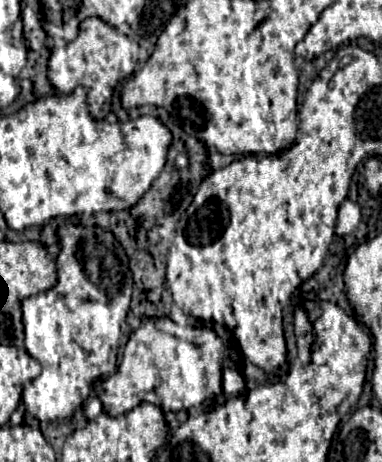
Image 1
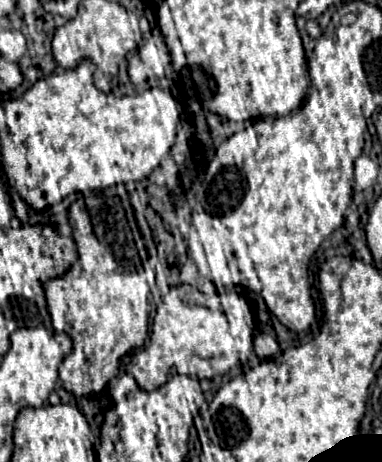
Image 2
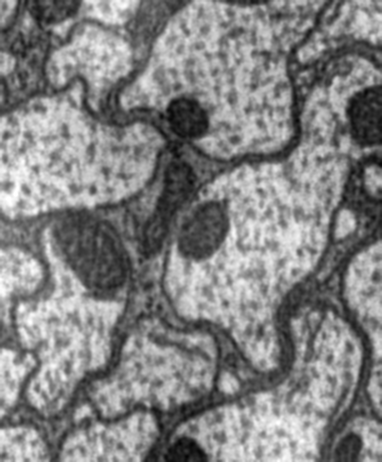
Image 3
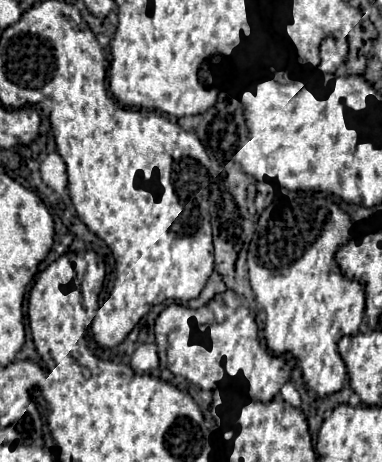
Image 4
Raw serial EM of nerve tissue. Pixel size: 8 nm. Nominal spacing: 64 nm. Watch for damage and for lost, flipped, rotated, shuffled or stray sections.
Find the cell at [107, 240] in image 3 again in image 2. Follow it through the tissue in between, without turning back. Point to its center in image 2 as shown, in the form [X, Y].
[102, 301]

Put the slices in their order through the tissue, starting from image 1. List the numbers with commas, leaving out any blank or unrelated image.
1, 2, 3, 4

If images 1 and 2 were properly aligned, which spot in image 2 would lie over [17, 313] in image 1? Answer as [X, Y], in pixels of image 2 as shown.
[45, 299]

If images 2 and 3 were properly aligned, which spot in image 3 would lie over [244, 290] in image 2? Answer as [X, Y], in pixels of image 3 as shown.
[214, 331]

